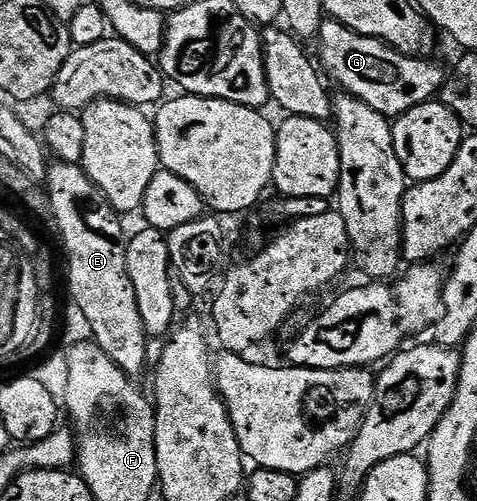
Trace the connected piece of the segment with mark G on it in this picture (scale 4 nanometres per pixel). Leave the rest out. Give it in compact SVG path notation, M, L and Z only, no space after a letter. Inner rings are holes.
M336 21L322 24L320 41L319 63L327 75L329 70L328 78L333 78L342 92L353 95L388 117L402 115L420 103L430 102L440 92L447 78L447 71L437 63L429 63L433 61L428 58L400 55L389 44L350 31Z

